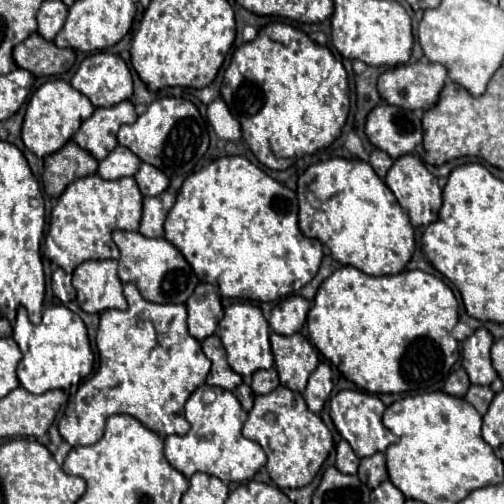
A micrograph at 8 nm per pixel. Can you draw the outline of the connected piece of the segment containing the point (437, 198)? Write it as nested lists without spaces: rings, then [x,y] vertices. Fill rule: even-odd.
[[[401,155],[399,159],[395,159],[391,169],[389,169],[389,173],[387,173],[387,177],[385,177],[385,183],[389,185],[389,189],[397,197],[399,205],[403,207],[403,211],[407,211],[413,227],[429,225],[429,223],[437,221],[439,209],[443,205],[441,189],[437,185],[437,177],[433,177],[427,171],[427,167],[421,163],[419,157],[415,157],[415,155]]]

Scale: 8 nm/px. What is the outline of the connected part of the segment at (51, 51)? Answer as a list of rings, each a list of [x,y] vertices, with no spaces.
[[[33,33],[13,49],[13,59],[35,77],[49,77],[69,71],[75,63],[75,51],[71,47],[59,49],[53,41],[45,41],[39,33]]]

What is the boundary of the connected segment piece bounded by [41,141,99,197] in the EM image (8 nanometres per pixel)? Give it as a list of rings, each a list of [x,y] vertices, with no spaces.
[[[69,141],[63,149],[45,157],[45,171],[41,175],[45,193],[49,197],[59,197],[71,181],[93,175],[97,165],[99,163],[89,151],[81,149],[75,141]]]

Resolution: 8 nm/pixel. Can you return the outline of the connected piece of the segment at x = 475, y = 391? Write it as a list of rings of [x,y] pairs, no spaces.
[[[471,385],[469,387],[469,391],[467,391],[467,395],[465,395],[465,399],[481,413],[481,415],[485,415],[487,413],[487,407],[489,407],[489,403],[491,403],[491,399],[493,399],[493,391],[491,391],[491,387],[481,387],[481,385]]]

